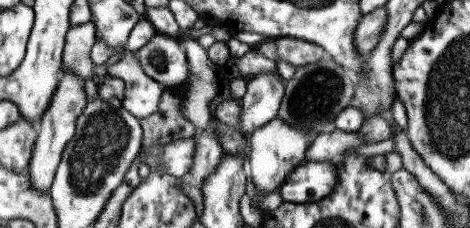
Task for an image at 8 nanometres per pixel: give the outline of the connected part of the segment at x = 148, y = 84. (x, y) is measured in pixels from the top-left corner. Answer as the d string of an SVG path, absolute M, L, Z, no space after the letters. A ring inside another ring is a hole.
M123 51L121 58L109 61L106 74L124 82L120 101L122 110L127 110L137 120L146 119L155 112L163 86L141 70L139 60L131 51Z

